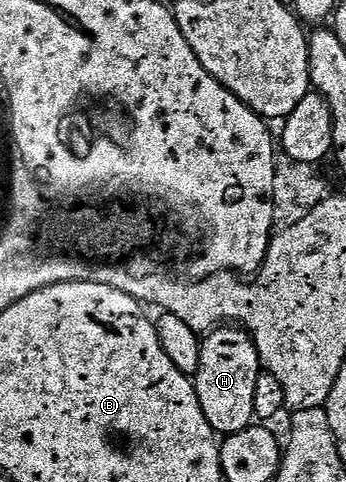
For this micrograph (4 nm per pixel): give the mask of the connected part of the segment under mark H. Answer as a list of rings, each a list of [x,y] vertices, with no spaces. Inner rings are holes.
[[[218,326],[201,337],[200,370],[192,377],[200,398],[204,418],[223,437],[243,432],[255,423],[254,399],[260,375],[258,351],[254,338],[238,326]]]

